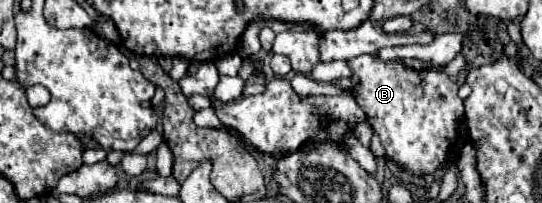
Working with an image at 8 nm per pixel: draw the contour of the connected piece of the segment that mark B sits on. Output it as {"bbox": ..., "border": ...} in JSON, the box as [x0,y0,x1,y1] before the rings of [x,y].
{"bbox":[348,54,464,176],"border":[[[364,54],[364,56],[352,58],[348,60],[348,66],[352,70],[354,98],[358,106],[364,110],[372,130],[380,136],[382,146],[386,148],[388,160],[392,160],[396,166],[410,172],[412,176],[430,176],[442,164],[446,164],[458,140],[460,122],[464,120],[464,106],[462,106],[462,98],[458,96],[458,82],[450,80],[450,76],[440,68],[416,70],[406,66],[402,60],[384,62],[376,54]]]}

